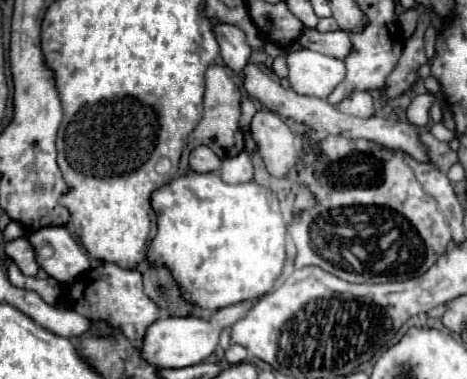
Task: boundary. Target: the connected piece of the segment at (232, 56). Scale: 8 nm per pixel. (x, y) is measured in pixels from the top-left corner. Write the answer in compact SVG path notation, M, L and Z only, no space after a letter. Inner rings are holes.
M214 22L212 32L220 46L224 64L236 72L242 72L244 66L250 62L250 54L252 54L252 48L246 44L246 34L238 26L224 22Z

